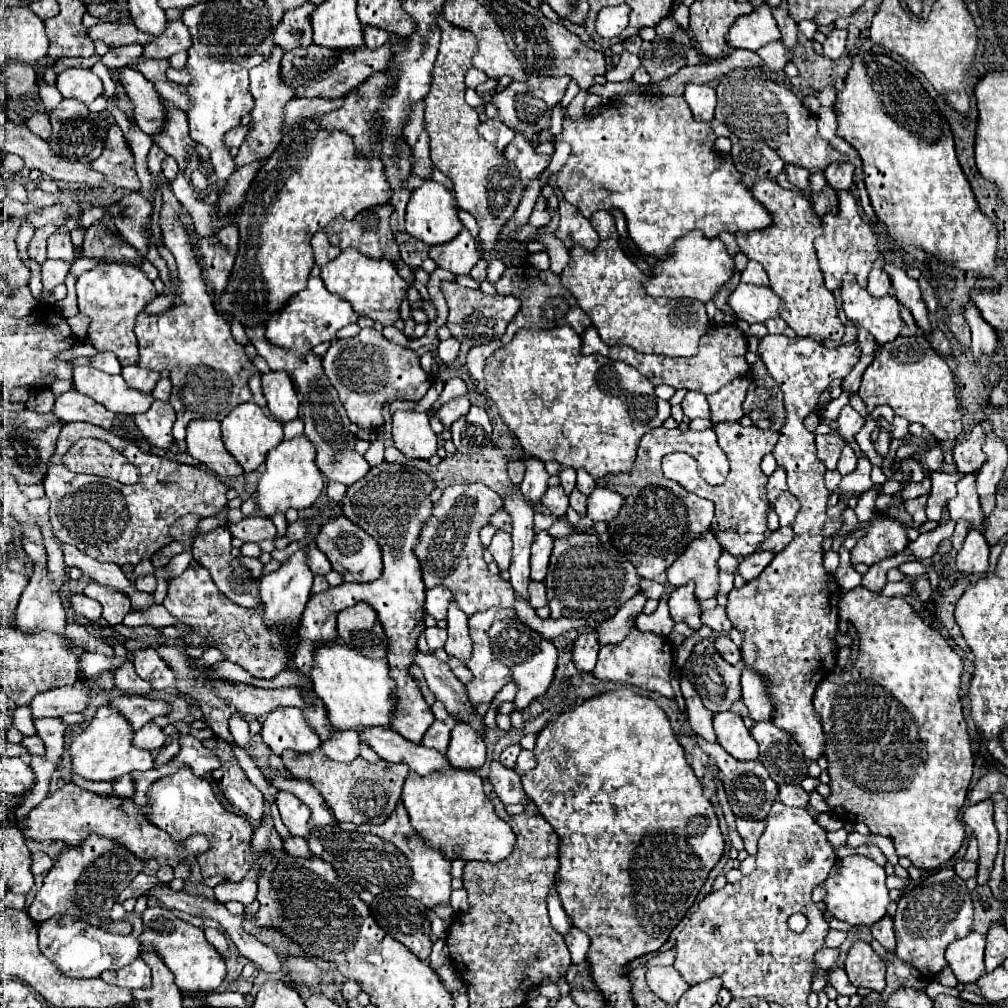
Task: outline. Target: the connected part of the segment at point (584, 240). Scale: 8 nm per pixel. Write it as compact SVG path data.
M561 200L559 202L559 214L561 214L561 222L559 222L555 236L559 240L563 240L563 244L567 248L581 244L583 248L593 250L599 244L597 232L593 230L591 222L577 210L577 206L569 204L567 200Z

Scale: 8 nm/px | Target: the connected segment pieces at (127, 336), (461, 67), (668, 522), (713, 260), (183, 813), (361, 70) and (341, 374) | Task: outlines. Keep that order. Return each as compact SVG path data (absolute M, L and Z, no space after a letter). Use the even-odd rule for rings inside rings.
M99 264L93 270L85 272L77 280L77 302L79 312L89 316L89 340L99 352L113 352L117 354L121 366L137 364L139 362L139 347L133 324L135 316L157 298L157 290L153 282L137 268L123 266L123 264Z
M439 14L441 46L431 72L431 90L425 98L425 126L431 138L431 162L453 182L457 204L475 216L479 224L479 246L491 252L497 244L497 236L505 222L517 210L523 198L523 184L519 182L519 170L513 162L507 162L491 142L477 134L479 116L465 102L465 74L471 68L471 60L477 50L477 38L463 28L457 28Z
M663 426L647 432L641 438L635 464L627 474L611 474L605 476L607 486L613 492L625 496L625 506L621 508L619 516L609 524L609 540L611 544L635 566L637 574L647 580L655 580L659 584L667 582L665 570L681 556L687 544L697 538L699 534L707 532L713 522L713 502L693 496L693 492L685 490L681 484L669 480L661 472L661 458L671 452L685 452L697 460L701 478L711 484L725 482L729 474L729 460L725 452L717 444L715 430L703 432L681 432L667 430Z
M695 230L679 238L679 242L671 244L669 256L665 260L657 260L651 268L649 282L645 290L649 296L665 296L665 298L695 298L701 302L709 302L719 288L731 278L733 260L725 250L725 244L719 238L707 238L703 232Z
M181 768L173 776L165 776L151 786L149 806L151 806L149 822L165 830L175 842L183 842L187 836L193 834L207 836L210 848L197 857L203 878L221 874L229 882L241 882L245 874L251 870L251 862L255 862L255 848L251 846L253 838L251 822L245 816L227 812L215 798L211 784L205 778L195 776L189 768ZM212 851L213 861L208 853Z
M387 42L379 50L361 48L357 52L335 52L317 44L311 44L305 48L305 56L297 56L295 52L287 52L281 62L281 74L283 80L295 90L299 98L303 96L323 96L323 98L339 98L347 94L347 90L353 90L359 86L359 82L365 82L369 74L375 74L375 70L383 70L387 66L387 58L391 58L391 44Z
M363 328L353 338L335 340L323 356L323 370L337 388L349 420L367 430L377 430L385 424L381 406L391 402L393 396L403 396L403 400L417 402L433 384L433 376L421 368L419 354L415 350L389 342L375 328Z

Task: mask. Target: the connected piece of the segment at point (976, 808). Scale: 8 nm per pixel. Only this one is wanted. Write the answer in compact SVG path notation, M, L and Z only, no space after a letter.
M983 800L979 804L973 804L965 810L963 822L973 830L977 842L979 842L979 872L977 872L977 884L983 886L987 884L991 870L993 870L993 860L997 856L997 830L993 824L993 802Z

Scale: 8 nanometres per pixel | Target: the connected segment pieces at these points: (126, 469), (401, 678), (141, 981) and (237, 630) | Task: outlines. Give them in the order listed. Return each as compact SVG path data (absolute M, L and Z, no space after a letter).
M83 438L75 442L63 456L63 464L71 472L95 474L117 480L121 484L139 482L139 470L133 464L129 464L127 458L123 458L123 454L119 454L107 442L95 438Z
M381 464L367 472L365 478L347 488L341 498L343 514L369 532L383 552L383 574L379 580L369 584L341 584L325 592L313 594L299 626L299 648L295 652L295 666L301 674L309 674L313 668L313 652L317 640L333 640L335 636L335 618L341 610L355 606L357 602L369 602L379 614L381 626L387 634L389 648L389 674L395 680L395 714L391 714L391 728L403 738L419 744L427 728L435 722L425 698L421 696L419 682L413 678L409 668L415 664L415 650L421 632L425 630L425 584L421 578L419 560L413 554L415 544L419 542L419 532L427 518L431 518L429 494L435 490L435 484L425 472L399 466L399 464Z
M137 958L135 962L131 962L129 966L117 970L117 972L103 972L101 978L107 984L115 984L115 986L123 986L123 988L147 988L151 986L151 968L147 964L141 962L141 958Z
M189 566L181 576L173 578L163 606L185 624L185 628L177 630L187 634L187 646L199 648L209 642L209 646L219 648L229 662L239 664L257 678L273 678L289 666L289 654L279 636L281 630L265 628L263 624L263 606L247 610L227 600L203 566Z

